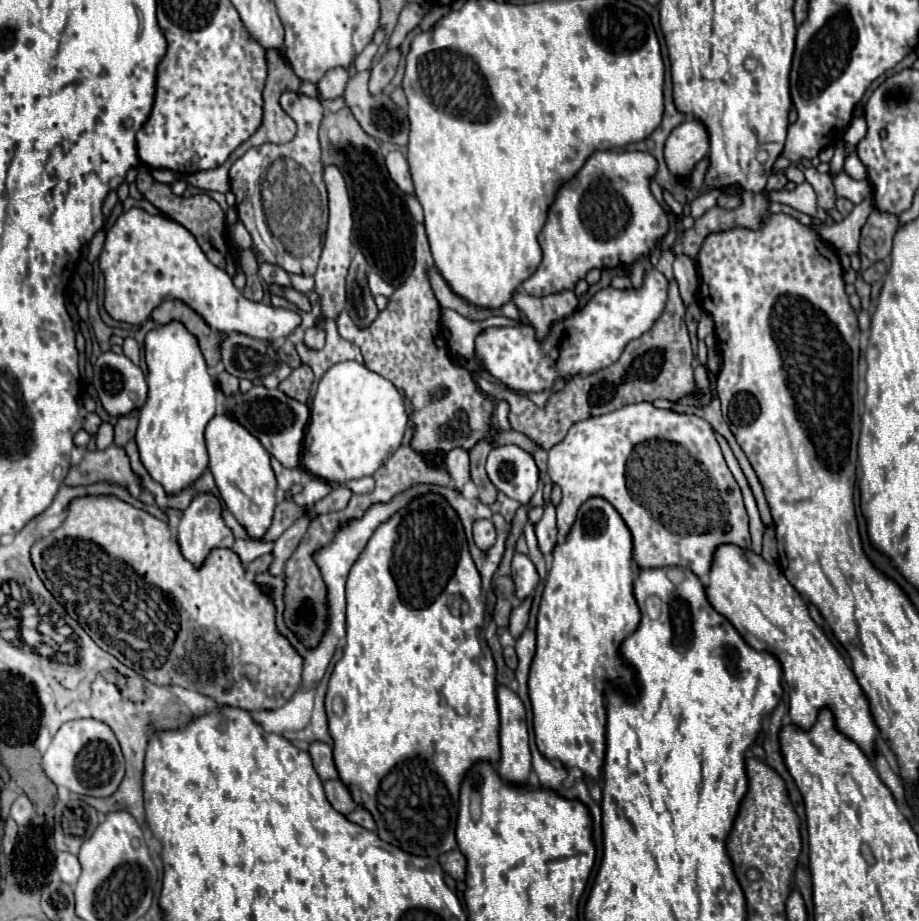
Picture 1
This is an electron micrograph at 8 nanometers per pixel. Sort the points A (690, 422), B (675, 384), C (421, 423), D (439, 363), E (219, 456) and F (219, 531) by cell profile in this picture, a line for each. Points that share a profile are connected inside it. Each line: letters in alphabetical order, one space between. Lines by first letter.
A
B
C D
E
F

